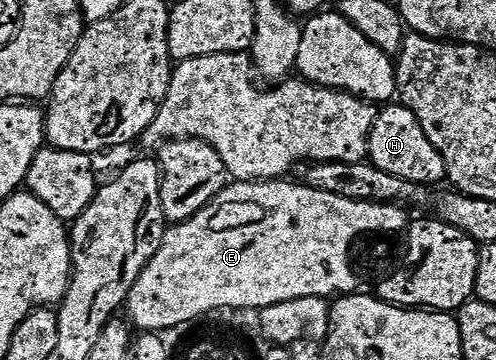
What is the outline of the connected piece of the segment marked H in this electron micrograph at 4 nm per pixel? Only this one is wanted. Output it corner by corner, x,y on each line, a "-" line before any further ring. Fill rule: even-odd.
386,105
379,110
378,117
370,134
369,162
374,163
384,173
392,173
392,177
400,177
409,183
431,185
447,178
446,162
442,154
428,141
422,128
422,122
404,105

